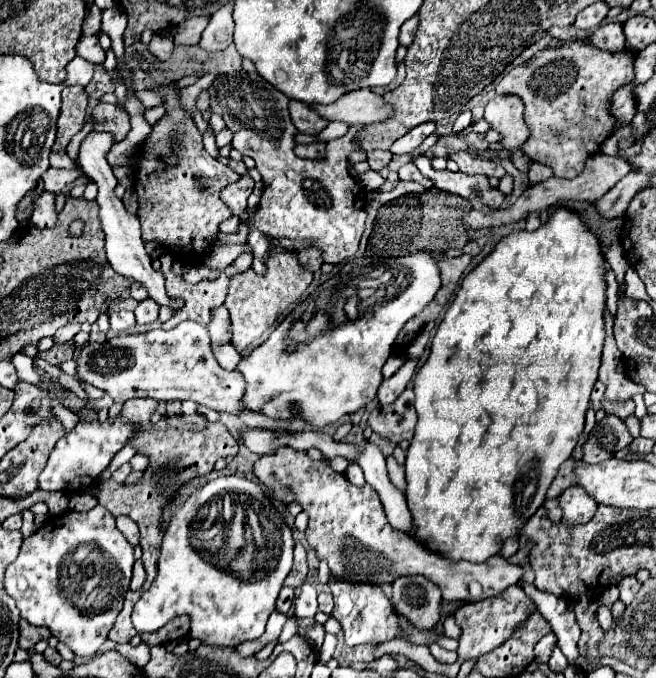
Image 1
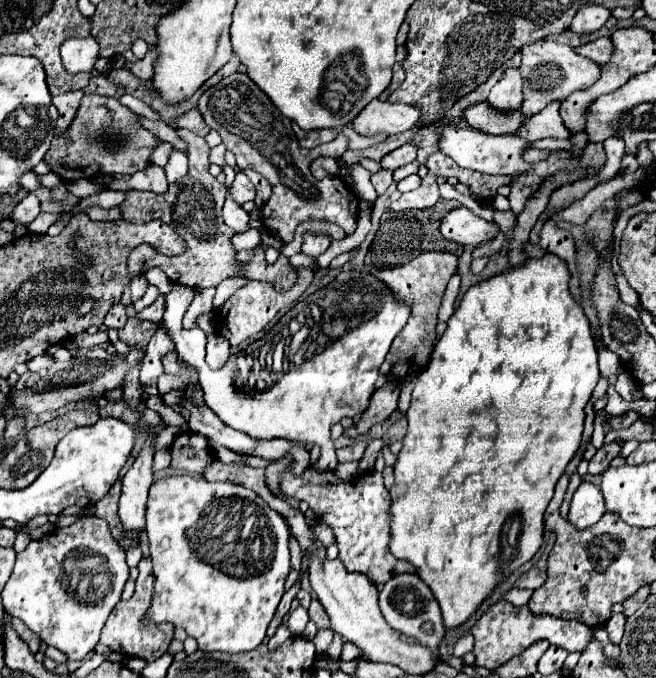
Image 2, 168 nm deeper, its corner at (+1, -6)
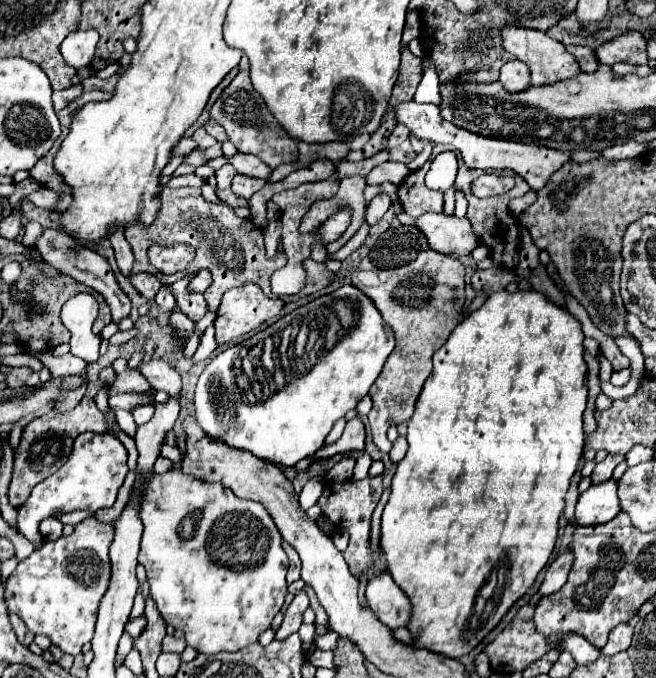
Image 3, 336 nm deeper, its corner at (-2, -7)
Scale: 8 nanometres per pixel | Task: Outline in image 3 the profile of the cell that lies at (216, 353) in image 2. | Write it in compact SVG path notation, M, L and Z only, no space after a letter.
M210 326L210 328L204 330L204 334L202 334L202 338L200 338L200 346L198 346L196 354L192 356L194 364L200 364L200 362L210 360L210 358L216 354L218 348L220 348L220 344L218 344L216 338L214 338L214 326Z

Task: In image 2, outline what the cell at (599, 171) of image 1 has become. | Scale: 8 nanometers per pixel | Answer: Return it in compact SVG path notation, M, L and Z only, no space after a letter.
M461 205L461 207L449 211L441 219L439 231L449 241L455 241L459 245L477 247L485 241L491 241L499 233L499 227L495 223L483 221L481 217L473 215L467 207Z

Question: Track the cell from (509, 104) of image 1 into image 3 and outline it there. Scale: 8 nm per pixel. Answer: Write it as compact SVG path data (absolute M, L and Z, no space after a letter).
M512 60L500 68L500 82L508 92L522 92L530 86L530 70L524 62Z

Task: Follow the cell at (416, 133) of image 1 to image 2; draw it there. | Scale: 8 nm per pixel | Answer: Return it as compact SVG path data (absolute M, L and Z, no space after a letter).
M405 143L399 149L391 151L387 157L383 157L381 159L381 167L387 169L387 171L395 171L395 169L415 161L415 157L417 157L417 147L411 145L411 143Z

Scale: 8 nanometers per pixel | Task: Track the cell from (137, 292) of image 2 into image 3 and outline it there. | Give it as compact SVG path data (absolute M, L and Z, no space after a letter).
M136 274L130 280L132 280L132 286L148 300L152 300L156 296L156 292L162 288L162 284L158 282L158 278L154 274Z

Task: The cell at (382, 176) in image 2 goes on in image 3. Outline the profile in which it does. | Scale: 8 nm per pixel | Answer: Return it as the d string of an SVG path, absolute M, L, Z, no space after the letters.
M380 192L378 196L374 196L372 202L368 204L368 210L366 210L366 222L376 224L384 216L384 212L390 208L390 204L392 204L392 200L386 192Z

